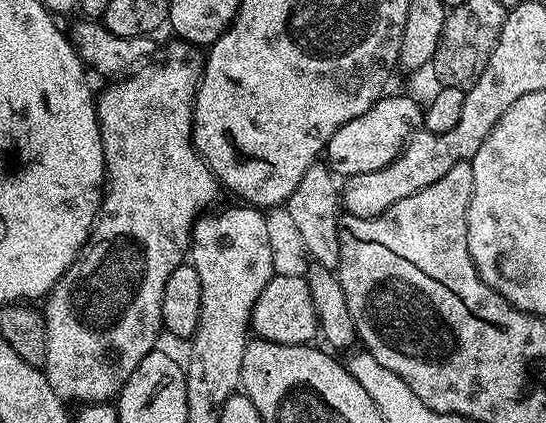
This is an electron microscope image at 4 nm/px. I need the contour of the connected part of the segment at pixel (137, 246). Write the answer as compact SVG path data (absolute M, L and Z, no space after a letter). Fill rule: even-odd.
M172 40L168 51L164 54L160 66L144 64L131 71L119 80L112 80L108 87L95 99L96 118L100 122L102 136L102 152L104 153L104 173L106 175L106 189L100 199L100 213L88 234L86 244L80 250L80 255L66 268L66 272L56 281L54 288L46 295L42 306L44 323L46 324L46 356L43 360L43 372L48 377L50 388L63 399L65 403L87 404L90 402L108 402L119 395L120 389L134 376L134 368L146 360L151 350L157 349L156 337L162 334L162 292L166 292L166 280L170 280L170 272L178 268L185 261L190 250L192 240L192 225L197 218L209 208L217 205L216 197L222 194L219 180L210 172L210 168L200 158L200 153L192 147L192 105L196 103L196 86L200 83L200 72L204 69L204 58L197 47Z

